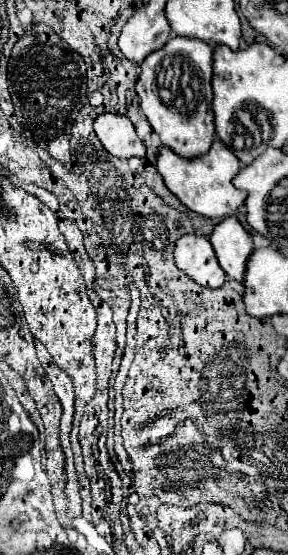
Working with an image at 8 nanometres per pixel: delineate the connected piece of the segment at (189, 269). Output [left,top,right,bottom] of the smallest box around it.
[174,235,226,289]

